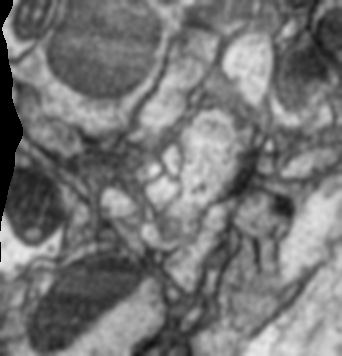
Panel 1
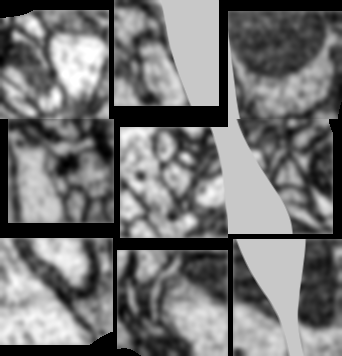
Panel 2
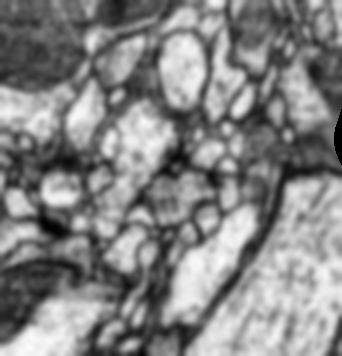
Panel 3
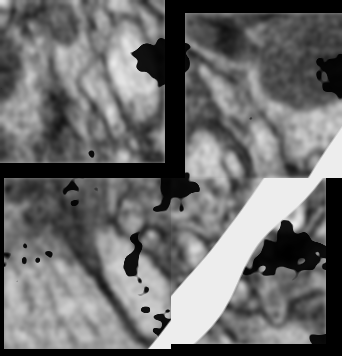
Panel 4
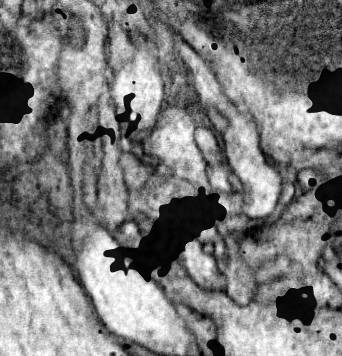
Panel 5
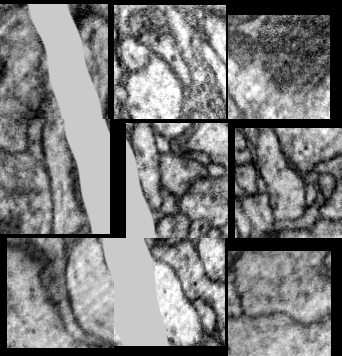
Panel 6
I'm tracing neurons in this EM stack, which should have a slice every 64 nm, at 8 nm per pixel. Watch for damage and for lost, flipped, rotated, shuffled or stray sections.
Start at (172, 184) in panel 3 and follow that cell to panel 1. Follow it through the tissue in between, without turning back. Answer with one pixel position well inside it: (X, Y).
(258, 214)

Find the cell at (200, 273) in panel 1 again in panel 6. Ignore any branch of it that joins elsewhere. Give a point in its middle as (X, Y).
(210, 250)

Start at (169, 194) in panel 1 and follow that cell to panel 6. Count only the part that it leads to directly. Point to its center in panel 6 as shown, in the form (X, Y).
(246, 175)

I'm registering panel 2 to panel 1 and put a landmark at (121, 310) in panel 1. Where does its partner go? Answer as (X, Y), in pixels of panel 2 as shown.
(203, 307)

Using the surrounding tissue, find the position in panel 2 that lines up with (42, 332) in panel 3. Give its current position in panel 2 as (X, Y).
(244, 319)

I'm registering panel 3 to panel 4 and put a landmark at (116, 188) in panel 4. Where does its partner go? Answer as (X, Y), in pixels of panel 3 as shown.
(222, 177)

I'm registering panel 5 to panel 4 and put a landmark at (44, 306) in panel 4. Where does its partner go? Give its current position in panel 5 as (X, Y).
(19, 297)

